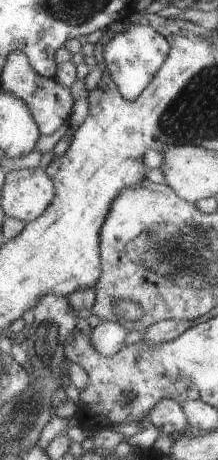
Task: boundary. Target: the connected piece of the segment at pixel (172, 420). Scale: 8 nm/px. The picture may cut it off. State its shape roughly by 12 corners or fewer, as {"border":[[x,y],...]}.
{"border":[[178,400],[159,401],[147,419],[161,435],[186,433],[189,419]]}

